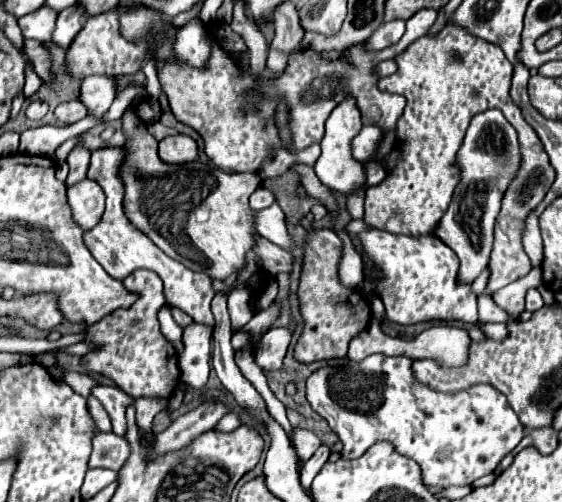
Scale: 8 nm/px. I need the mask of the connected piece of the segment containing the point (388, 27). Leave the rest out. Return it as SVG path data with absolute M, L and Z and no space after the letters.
M394 20L394 22L386 22L382 24L374 36L368 38L368 48L370 50L382 50L388 48L390 44L396 44L402 38L406 29L404 20Z

